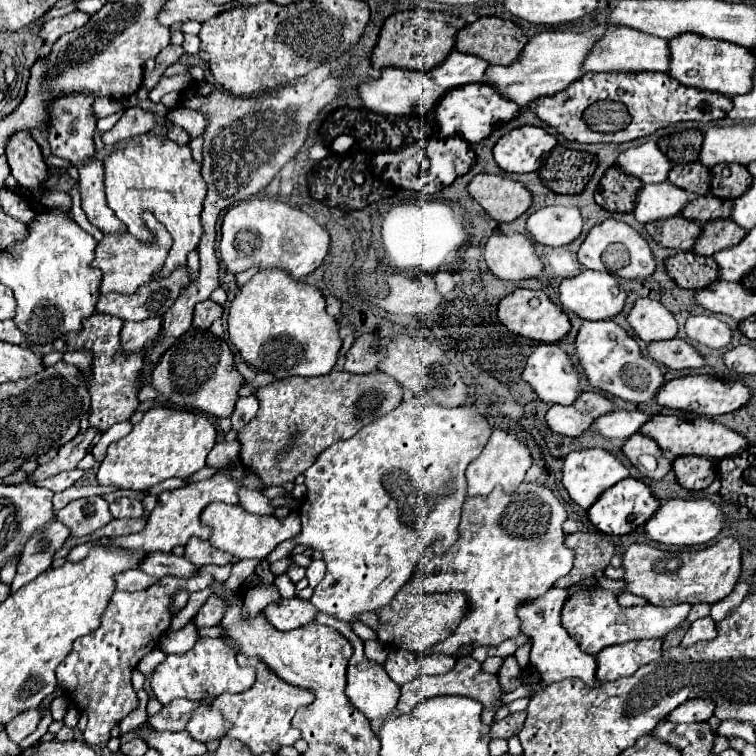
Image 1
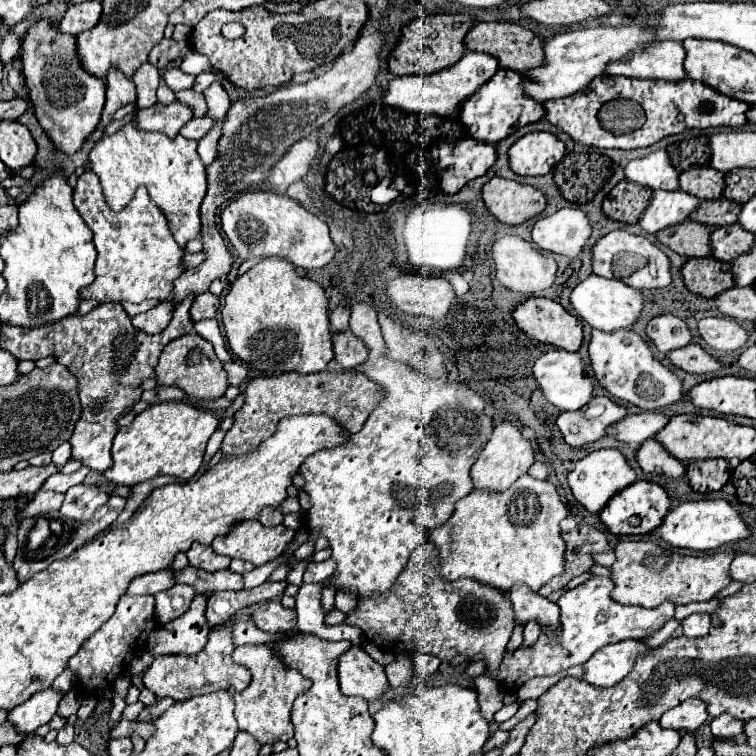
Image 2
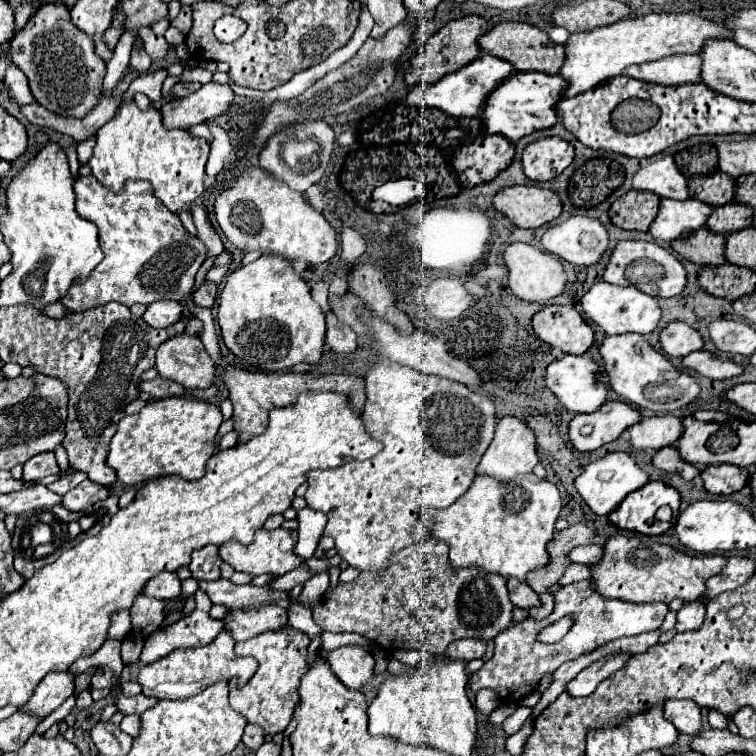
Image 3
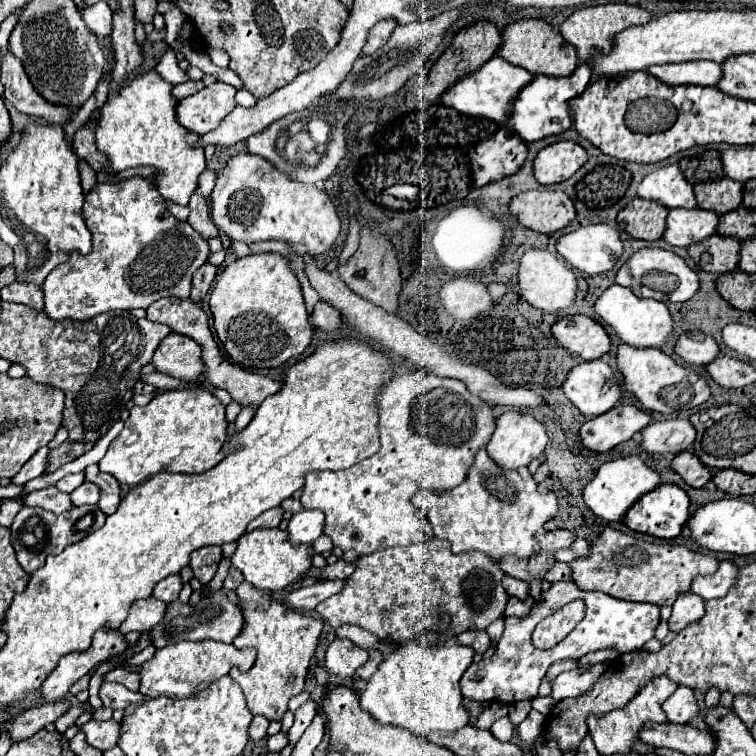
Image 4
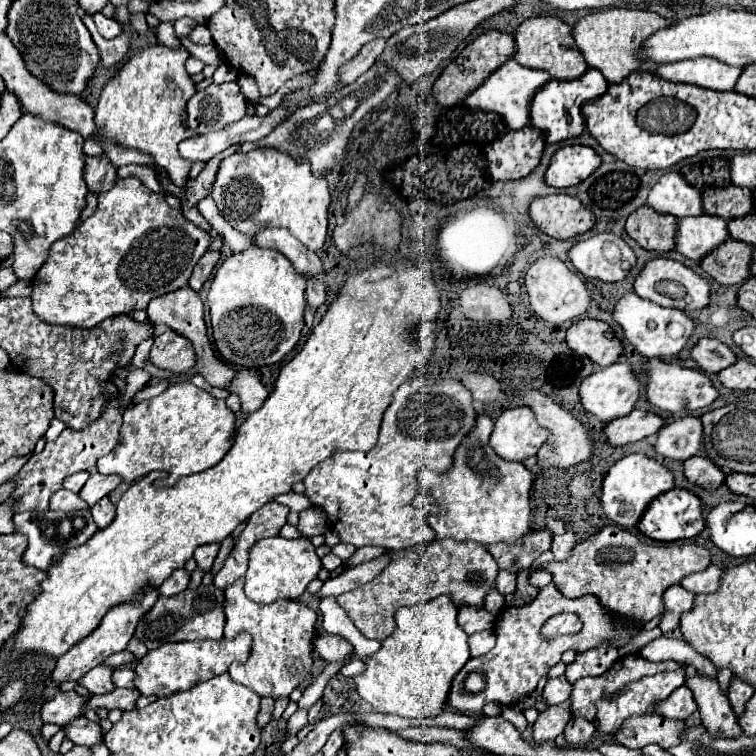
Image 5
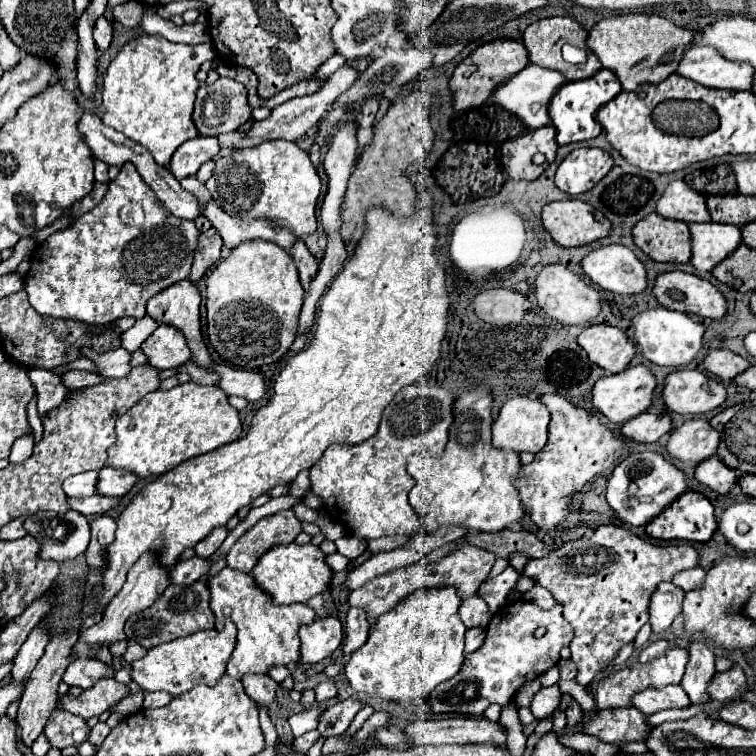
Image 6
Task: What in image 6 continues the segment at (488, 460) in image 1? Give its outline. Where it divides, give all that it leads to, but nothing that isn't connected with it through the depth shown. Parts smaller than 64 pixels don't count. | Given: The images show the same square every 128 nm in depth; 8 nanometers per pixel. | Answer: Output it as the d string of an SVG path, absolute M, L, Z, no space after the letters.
M514 396L512 400L508 400L502 406L498 418L492 424L492 444L496 448L510 448L514 452L532 452L532 454L536 454L546 444L548 422L550 422L550 412L540 402L540 398Z

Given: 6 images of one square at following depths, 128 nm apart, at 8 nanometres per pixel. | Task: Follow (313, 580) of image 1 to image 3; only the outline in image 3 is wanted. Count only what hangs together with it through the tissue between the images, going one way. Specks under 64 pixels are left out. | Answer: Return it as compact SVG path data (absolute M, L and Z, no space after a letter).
M336 555L330 559L318 559L316 557L312 557L310 560L306 561L306 564L314 574L319 574L320 572L328 570L330 566L339 566L340 562L341 557Z

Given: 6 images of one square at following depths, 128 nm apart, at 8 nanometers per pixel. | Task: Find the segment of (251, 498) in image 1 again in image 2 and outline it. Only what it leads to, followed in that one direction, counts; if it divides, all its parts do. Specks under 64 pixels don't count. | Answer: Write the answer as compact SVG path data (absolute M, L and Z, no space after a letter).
M264 510L262 514L260 514L260 522L264 524L264 526L278 526L278 524L282 524L282 520L284 520L284 514L282 514L282 510Z

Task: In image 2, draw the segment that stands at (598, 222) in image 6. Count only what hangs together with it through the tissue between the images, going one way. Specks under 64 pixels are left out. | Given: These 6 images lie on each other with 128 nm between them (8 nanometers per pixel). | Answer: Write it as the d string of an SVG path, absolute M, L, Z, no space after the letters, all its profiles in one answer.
M492 178L484 186L484 202L504 224L522 224L536 218L546 208L546 196L540 190L504 178Z

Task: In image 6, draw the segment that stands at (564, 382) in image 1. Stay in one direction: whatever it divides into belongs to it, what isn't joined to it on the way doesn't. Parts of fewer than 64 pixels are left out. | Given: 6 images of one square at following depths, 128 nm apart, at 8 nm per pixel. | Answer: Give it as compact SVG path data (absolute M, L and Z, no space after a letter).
M644 364L628 366L620 374L612 374L612 376L606 376L606 378L598 380L594 384L594 390L592 390L592 394L594 394L592 402L610 422L624 424L624 422L632 420L634 416L646 412L652 406L654 388L656 388L656 376L652 374L652 370L648 366L644 366Z

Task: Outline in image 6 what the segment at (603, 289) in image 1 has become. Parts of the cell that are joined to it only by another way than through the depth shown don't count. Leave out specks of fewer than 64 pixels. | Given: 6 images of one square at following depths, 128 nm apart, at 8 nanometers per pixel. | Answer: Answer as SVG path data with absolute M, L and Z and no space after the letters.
M654 308L654 310L644 310L644 312L636 314L634 336L636 336L636 344L640 346L644 358L648 358L652 364L678 368L678 366L686 366L696 360L696 356L702 348L704 326L694 322L684 312L676 312L676 310L668 310L668 308Z

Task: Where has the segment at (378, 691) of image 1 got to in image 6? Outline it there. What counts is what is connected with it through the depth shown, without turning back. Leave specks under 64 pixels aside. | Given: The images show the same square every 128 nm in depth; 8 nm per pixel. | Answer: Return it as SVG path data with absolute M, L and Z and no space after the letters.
M334 616L316 618L312 624L300 626L300 662L316 664L330 656L344 638L342 622Z

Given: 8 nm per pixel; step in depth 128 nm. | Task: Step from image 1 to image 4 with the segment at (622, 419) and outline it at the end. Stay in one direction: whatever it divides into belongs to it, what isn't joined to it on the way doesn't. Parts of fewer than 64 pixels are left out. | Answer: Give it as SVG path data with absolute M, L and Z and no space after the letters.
M674 418L664 422L652 422L642 430L642 448L656 454L680 454L688 450L696 438L696 430L690 420Z

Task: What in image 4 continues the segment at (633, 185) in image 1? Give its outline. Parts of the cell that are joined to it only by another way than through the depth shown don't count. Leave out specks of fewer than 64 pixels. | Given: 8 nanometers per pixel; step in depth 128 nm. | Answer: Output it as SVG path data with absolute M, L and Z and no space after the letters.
M634 198L618 214L618 224L632 238L654 242L654 240L660 240L664 234L666 216L668 216L668 210L664 206L660 206L652 200Z

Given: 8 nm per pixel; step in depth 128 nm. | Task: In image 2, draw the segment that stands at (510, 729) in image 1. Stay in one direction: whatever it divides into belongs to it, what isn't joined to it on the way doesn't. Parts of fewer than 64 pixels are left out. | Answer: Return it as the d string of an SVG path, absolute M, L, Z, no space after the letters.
M524 700L522 706L518 708L518 712L516 712L510 720L506 720L504 724L500 724L500 728L502 728L502 730L510 730L510 728L516 726L520 720L524 720L530 712L534 712L536 708L538 708L538 702L536 702L536 700Z

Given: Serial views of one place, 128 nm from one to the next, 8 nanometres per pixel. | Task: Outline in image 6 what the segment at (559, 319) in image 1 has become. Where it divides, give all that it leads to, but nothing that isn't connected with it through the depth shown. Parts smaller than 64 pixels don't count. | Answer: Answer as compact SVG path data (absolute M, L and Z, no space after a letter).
M588 326L578 336L578 344L586 350L588 358L600 368L618 374L632 362L636 354L634 342L612 326Z

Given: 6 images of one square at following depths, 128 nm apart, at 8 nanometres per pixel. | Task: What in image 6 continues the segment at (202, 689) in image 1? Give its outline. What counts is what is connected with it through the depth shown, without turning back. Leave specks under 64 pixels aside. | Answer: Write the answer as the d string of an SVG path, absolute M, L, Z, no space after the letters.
M226 620L224 630L200 630L192 636L176 638L172 642L150 648L148 654L132 662L132 680L148 692L164 690L172 696L192 690L196 684L216 684L226 674L226 664L236 646L236 626Z

